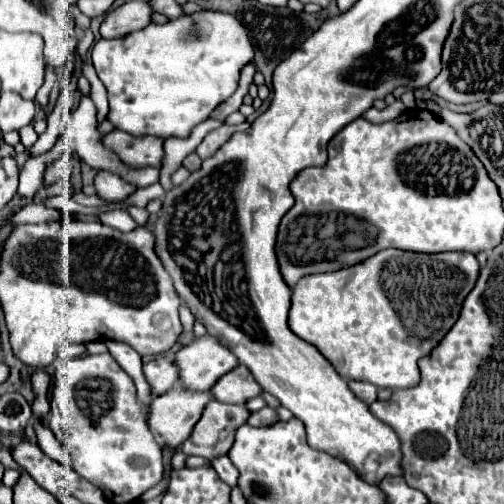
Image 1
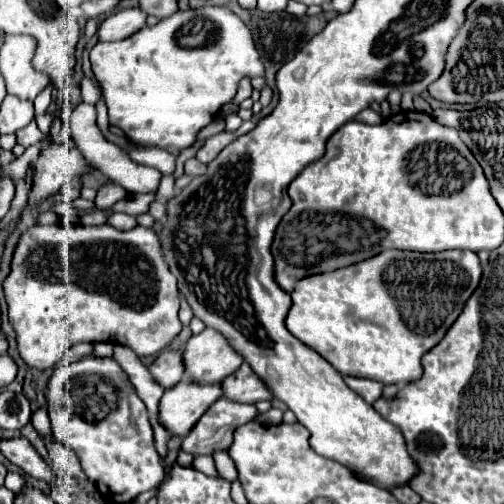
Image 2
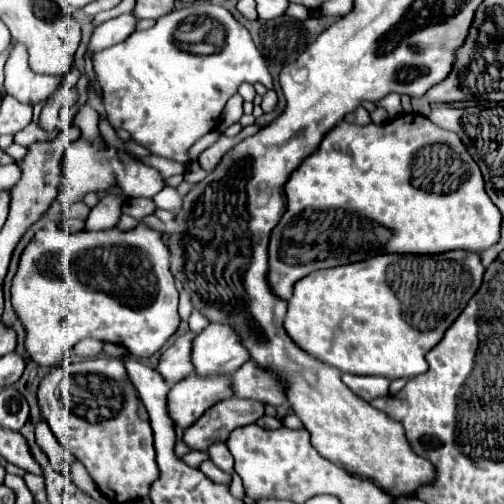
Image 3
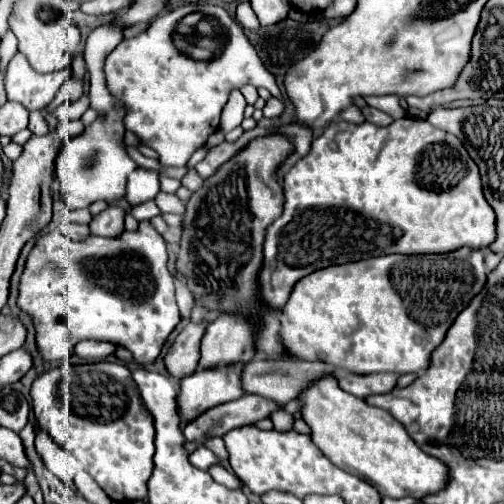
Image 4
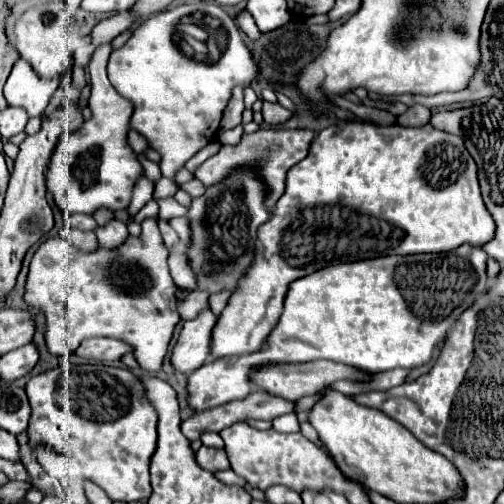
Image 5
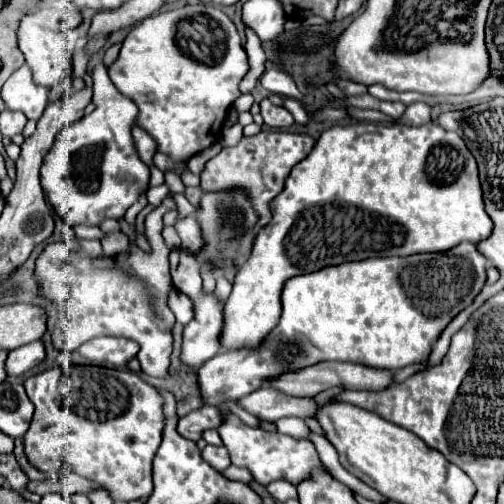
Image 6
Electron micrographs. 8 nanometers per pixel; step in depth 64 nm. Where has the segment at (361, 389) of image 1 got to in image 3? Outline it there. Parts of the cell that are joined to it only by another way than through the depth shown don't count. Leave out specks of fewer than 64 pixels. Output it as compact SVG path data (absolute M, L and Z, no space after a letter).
M342 376L342 380L348 384L348 388L356 394L360 394L360 398L364 398L366 402L372 402L378 396L388 394L388 380L380 378L380 376Z

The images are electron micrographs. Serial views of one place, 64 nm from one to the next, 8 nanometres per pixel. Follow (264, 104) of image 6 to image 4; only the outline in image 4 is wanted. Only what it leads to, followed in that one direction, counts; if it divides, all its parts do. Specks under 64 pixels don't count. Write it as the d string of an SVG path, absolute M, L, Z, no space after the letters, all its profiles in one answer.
M272 96L272 98L266 102L266 106L264 106L264 116L266 116L266 118L274 118L274 116L282 114L282 110L284 110L284 104L282 104L278 98Z

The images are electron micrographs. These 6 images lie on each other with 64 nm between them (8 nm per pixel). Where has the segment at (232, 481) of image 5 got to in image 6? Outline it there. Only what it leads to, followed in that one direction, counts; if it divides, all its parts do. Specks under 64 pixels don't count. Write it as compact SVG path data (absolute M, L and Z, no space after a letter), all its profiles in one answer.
M228 468L228 470L224 470L222 472L222 476L224 478L228 478L228 480L236 480L236 482L244 482L244 484L248 484L252 478L248 476L248 472L244 472L244 470L240 470L240 468Z

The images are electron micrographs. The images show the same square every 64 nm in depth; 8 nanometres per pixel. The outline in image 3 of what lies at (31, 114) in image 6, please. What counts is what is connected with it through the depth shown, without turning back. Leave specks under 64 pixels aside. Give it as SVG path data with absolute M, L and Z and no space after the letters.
M14 42L14 46L10 48L4 74L6 74L6 82L4 82L6 92L16 100L30 104L50 98L52 92L62 82L56 80L54 76L40 76L32 72L28 66L28 48L24 48L22 42Z

